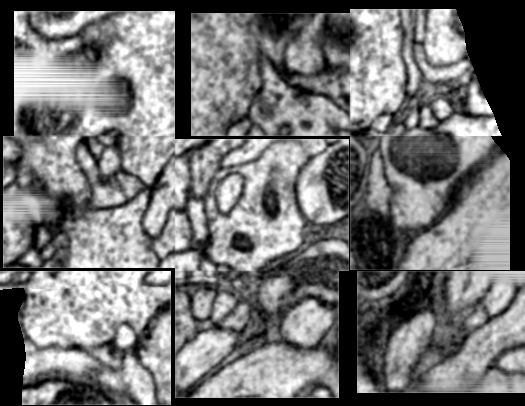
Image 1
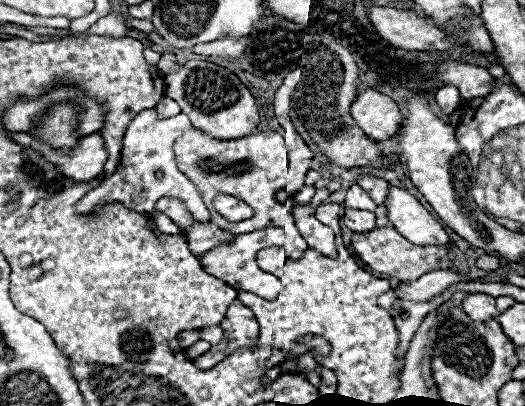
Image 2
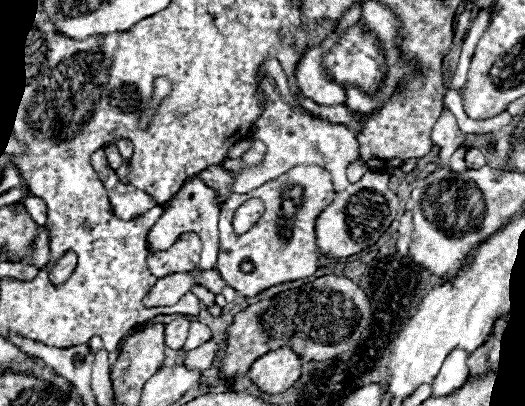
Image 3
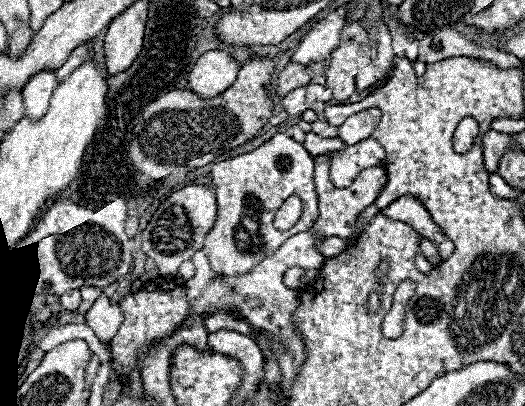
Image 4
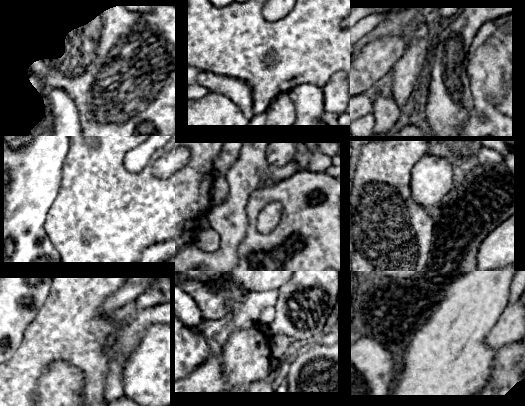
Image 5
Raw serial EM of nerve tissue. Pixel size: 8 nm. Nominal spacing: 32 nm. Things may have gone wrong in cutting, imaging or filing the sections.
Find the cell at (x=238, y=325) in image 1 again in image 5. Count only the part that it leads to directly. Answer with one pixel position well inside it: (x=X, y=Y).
(x=386, y=111)

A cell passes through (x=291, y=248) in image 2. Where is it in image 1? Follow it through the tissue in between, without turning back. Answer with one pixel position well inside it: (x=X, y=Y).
(x=175, y=236)

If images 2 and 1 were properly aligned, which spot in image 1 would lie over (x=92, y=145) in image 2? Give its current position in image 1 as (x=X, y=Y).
(x=317, y=64)

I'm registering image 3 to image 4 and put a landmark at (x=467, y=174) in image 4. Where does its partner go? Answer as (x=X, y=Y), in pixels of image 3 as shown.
(x=66, y=228)

